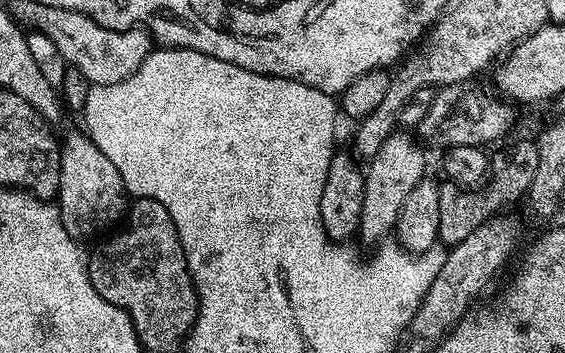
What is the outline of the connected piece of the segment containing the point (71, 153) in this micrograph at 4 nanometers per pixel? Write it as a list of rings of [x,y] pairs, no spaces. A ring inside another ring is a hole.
[[[84,131],[69,132],[59,144],[61,165],[59,166],[59,186],[56,203],[61,210],[61,221],[78,242],[85,242],[88,236],[101,232],[104,228],[112,229],[117,219],[120,221],[127,212],[127,193],[125,183],[111,158],[95,146],[95,142]]]

